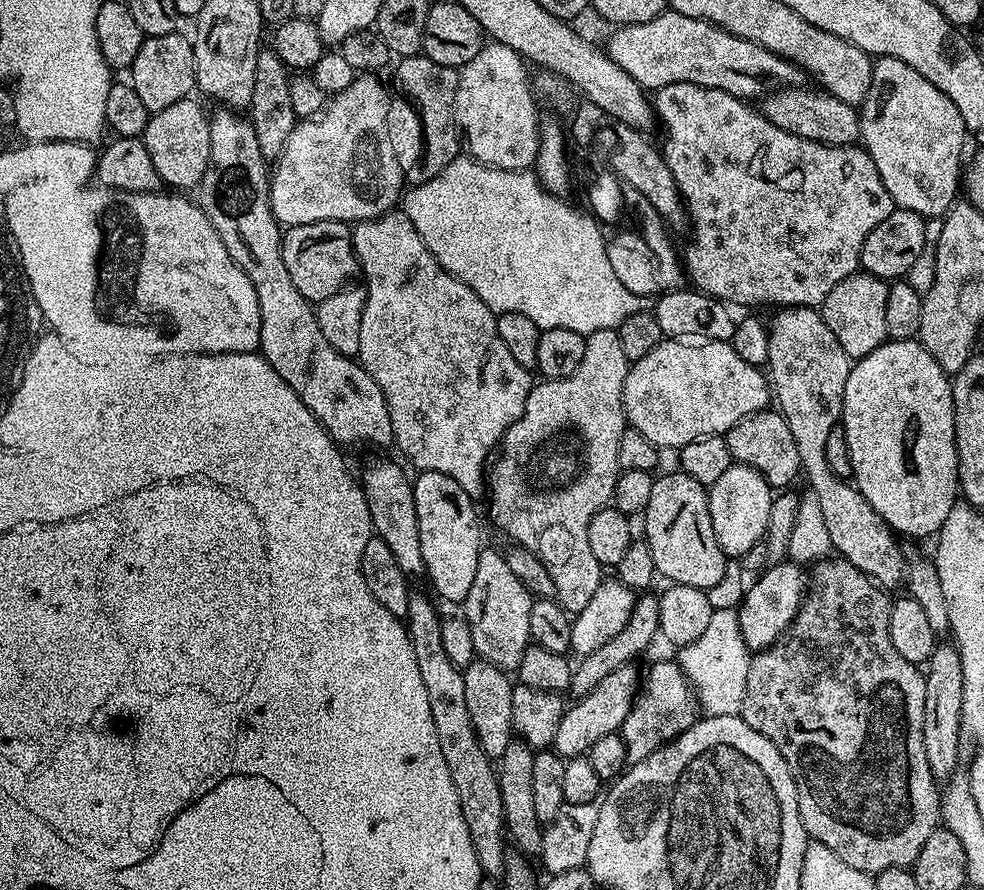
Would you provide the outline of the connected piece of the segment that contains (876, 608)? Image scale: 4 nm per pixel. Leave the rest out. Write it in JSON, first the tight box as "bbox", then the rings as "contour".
{"bbox":[740,558,942,874],"contour":[[[825,558],[817,560],[810,568],[810,583],[806,588],[804,601],[787,632],[772,645],[771,648],[759,649],[749,659],[746,670],[746,698],[742,702],[740,715],[758,734],[766,734],[774,746],[786,758],[796,783],[796,797],[800,821],[805,832],[812,840],[822,842],[822,846],[830,846],[846,866],[854,866],[854,870],[862,870],[875,874],[891,868],[911,869],[916,863],[918,854],[922,854],[922,846],[926,846],[926,838],[942,820],[942,794],[938,781],[930,774],[930,762],[926,760],[926,745],[922,742],[922,718],[926,714],[926,682],[924,672],[917,665],[906,662],[902,654],[890,639],[890,610],[893,597],[880,585],[875,584],[858,566],[849,560]]]}

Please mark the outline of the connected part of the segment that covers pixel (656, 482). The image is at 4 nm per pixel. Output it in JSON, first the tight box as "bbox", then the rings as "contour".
{"bbox":[642,470,726,588],"contour":[[[673,470],[665,476],[657,475],[650,486],[650,502],[642,513],[643,539],[654,558],[657,577],[673,584],[708,588],[721,581],[726,557],[714,538],[714,522],[710,522],[708,488],[694,482],[684,472]]]}

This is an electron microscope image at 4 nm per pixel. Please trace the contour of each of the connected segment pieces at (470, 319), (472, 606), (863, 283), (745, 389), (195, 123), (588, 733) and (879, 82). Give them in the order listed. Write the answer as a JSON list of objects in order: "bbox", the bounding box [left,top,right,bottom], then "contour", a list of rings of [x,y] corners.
[{"bbox":[352,210,534,498],"contour":[[[393,210],[373,220],[359,221],[352,228],[352,245],[356,251],[356,262],[362,276],[364,272],[365,285],[363,287],[366,289],[358,343],[358,363],[366,369],[370,378],[374,378],[374,382],[378,382],[378,386],[386,398],[386,406],[390,410],[392,439],[395,447],[400,447],[401,454],[416,467],[416,470],[446,474],[446,478],[454,478],[454,482],[458,482],[458,486],[462,486],[462,490],[466,490],[466,494],[473,498],[479,498],[483,492],[485,495],[486,465],[493,453],[499,449],[500,442],[506,432],[510,430],[510,426],[514,422],[518,422],[534,383],[533,373],[529,369],[518,366],[518,362],[514,362],[510,350],[506,350],[502,338],[498,338],[497,313],[492,312],[490,306],[486,306],[486,302],[482,302],[482,298],[478,298],[478,294],[474,294],[474,290],[470,290],[470,286],[466,286],[458,278],[451,276],[436,261],[434,254],[430,254],[426,242],[422,242],[418,230],[414,230],[414,222],[410,222],[410,218],[404,211]]]},{"bbox":[462,547,532,670],"contour":[[[485,547],[478,558],[478,571],[470,586],[470,594],[462,602],[462,615],[470,626],[470,638],[474,638],[474,650],[479,659],[505,670],[519,669],[522,654],[530,647],[530,606],[532,593],[518,582],[514,570],[510,570],[507,555]]]},{"bbox":[819,270,889,360],"contour":[[[857,270],[853,276],[842,278],[830,294],[826,294],[826,302],[819,306],[820,317],[830,326],[834,338],[838,338],[842,350],[846,350],[849,360],[861,360],[872,350],[878,350],[888,339],[886,330],[886,294],[889,281],[879,280],[870,273]]]},{"bbox":[624,338,770,450],"contour":[[[665,338],[646,358],[631,361],[624,383],[624,415],[631,427],[638,429],[661,450],[678,450],[703,436],[723,436],[737,422],[755,412],[765,411],[770,404],[770,381],[757,365],[746,362],[722,340],[685,342]]]},{"bbox":[142,98,210,190],"contour":[[[196,98],[179,100],[171,106],[166,106],[166,110],[151,113],[142,139],[146,154],[150,154],[150,162],[160,175],[161,185],[172,190],[188,190],[184,188],[195,189],[202,182],[202,174],[206,174],[206,162],[210,162],[210,116],[207,111],[204,113],[203,106]]]},{"bbox":[552,662,642,758],"contour":[[[629,662],[614,670],[614,674],[606,674],[590,694],[579,697],[576,704],[567,705],[562,722],[558,726],[558,734],[554,738],[552,748],[557,756],[571,758],[582,756],[598,742],[598,738],[606,738],[606,734],[619,732],[630,714],[632,704],[636,701],[636,693],[642,683],[641,673],[636,673],[635,663]]]},{"bbox":[858,56,966,218],"contour":[[[881,56],[872,65],[870,90],[858,111],[862,147],[878,166],[893,205],[925,218],[943,217],[957,203],[962,188],[966,129],[958,106],[934,82],[926,82],[914,66]]]}]

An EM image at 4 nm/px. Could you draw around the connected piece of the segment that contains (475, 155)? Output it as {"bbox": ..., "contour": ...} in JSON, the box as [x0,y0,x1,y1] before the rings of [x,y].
{"bbox":[454,42,542,172],"contour":[[[495,42],[485,43],[470,62],[458,69],[460,77],[454,98],[456,127],[467,155],[479,164],[515,172],[535,165],[542,120],[536,117],[537,101],[527,70],[523,56],[510,50],[510,46]]]}

